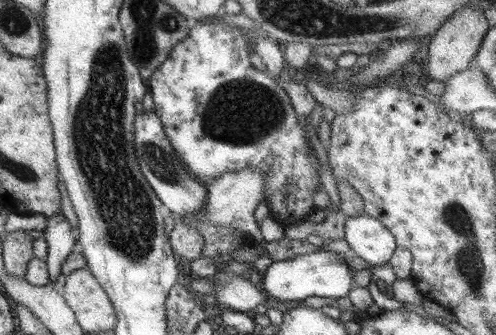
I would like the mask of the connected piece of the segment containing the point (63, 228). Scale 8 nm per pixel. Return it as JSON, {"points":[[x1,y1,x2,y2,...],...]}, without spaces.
{"points":[[61,212,60,215,47,218,44,236,48,247,43,260,50,273,50,284,54,286,58,275,62,273,63,261,66,261,70,253,77,250,77,234]]}

